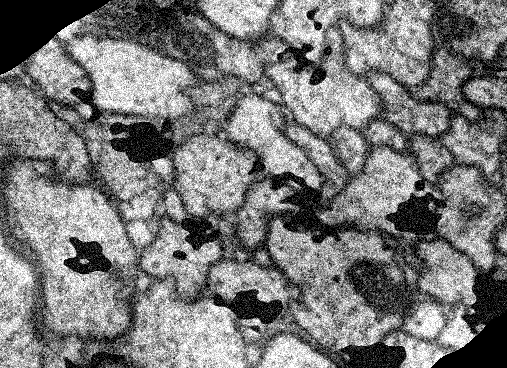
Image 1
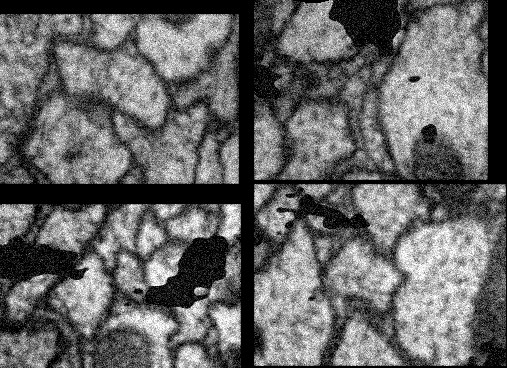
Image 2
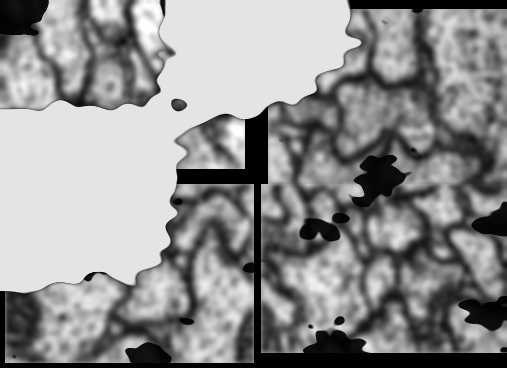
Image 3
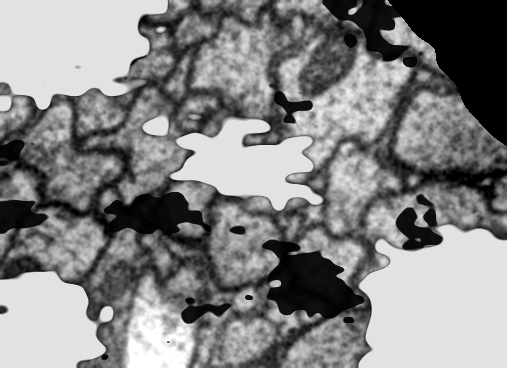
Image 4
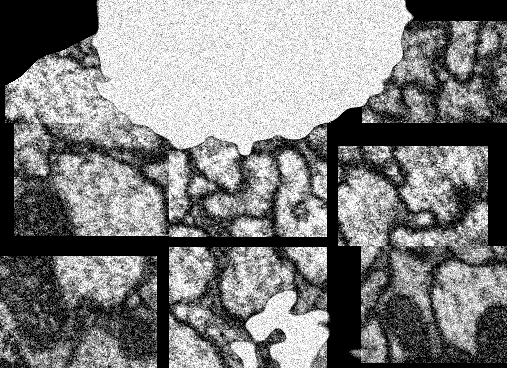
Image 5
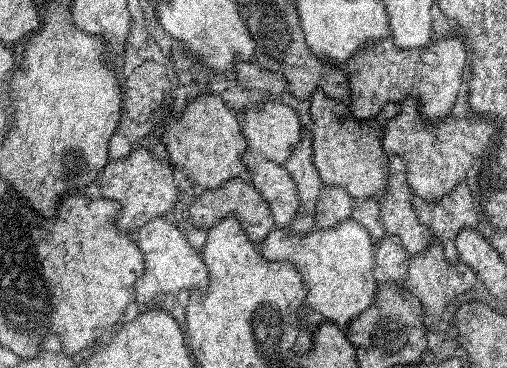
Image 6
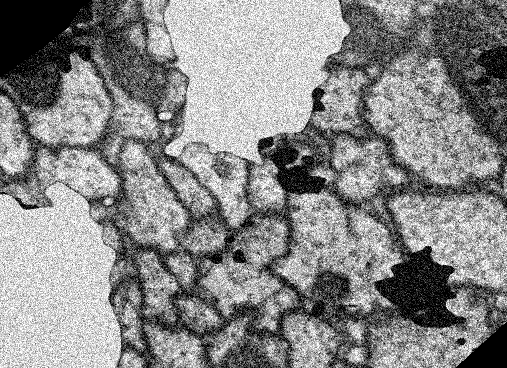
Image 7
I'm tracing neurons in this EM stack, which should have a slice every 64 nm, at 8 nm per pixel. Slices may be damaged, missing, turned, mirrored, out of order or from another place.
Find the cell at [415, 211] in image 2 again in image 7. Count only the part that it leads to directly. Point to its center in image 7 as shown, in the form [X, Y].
[329, 100]

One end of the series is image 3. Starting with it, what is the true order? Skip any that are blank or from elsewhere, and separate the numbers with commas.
3, 4, 1, 6, 5, 7, 2

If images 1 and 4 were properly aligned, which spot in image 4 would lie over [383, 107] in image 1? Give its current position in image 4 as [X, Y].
[146, 94]

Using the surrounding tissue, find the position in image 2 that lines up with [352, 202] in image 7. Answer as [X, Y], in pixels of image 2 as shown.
[326, 297]

